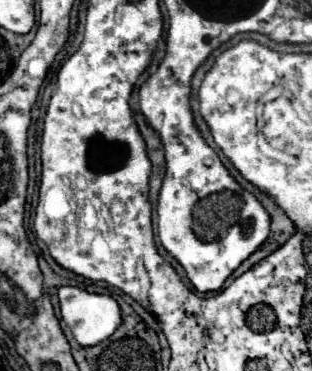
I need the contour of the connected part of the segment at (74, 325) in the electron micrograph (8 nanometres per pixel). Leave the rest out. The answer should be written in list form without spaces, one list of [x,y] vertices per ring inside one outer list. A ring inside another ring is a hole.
[[[62,286],[58,290],[58,300],[60,300],[60,314],[80,346],[96,346],[98,342],[112,336],[116,332],[116,328],[122,324],[120,306],[112,296],[90,294],[86,290],[74,288],[74,286]]]

